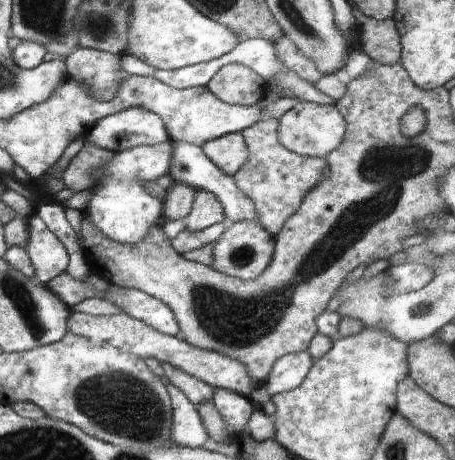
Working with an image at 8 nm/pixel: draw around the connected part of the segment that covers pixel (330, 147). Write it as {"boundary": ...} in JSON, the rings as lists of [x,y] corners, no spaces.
{"boundary":[[[301,101],[285,112],[279,119],[277,136],[281,146],[303,157],[321,157],[331,154],[339,148],[345,138],[345,118],[336,106],[321,106],[311,102]]]}

